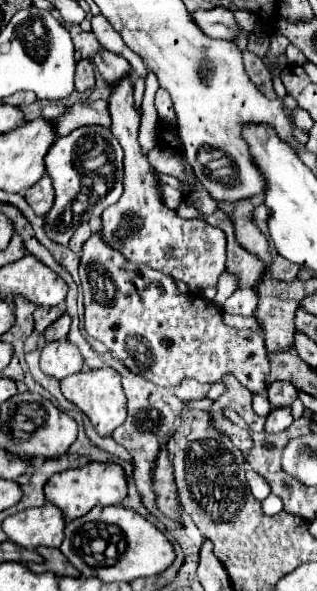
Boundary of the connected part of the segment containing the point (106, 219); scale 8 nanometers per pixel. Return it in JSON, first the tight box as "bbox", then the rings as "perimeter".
{"bbox":[101,77,227,293],"perimeter":[[[125,77],[121,83],[117,83],[113,87],[113,95],[109,99],[109,111],[111,111],[111,133],[113,137],[121,143],[123,151],[125,151],[125,179],[123,179],[123,195],[121,199],[107,207],[101,215],[103,219],[103,227],[101,227],[101,237],[107,245],[111,245],[113,249],[117,249],[119,253],[123,253],[123,257],[127,257],[129,261],[135,263],[145,263],[161,273],[167,273],[171,277],[175,277],[177,281],[185,281],[189,285],[189,291],[195,293],[197,287],[209,287],[217,283],[217,277],[225,271],[225,245],[227,245],[227,237],[219,227],[213,227],[209,223],[205,223],[203,219],[183,219],[179,217],[179,213],[175,209],[169,209],[163,203],[161,197],[161,181],[155,173],[155,169],[151,167],[147,155],[143,153],[137,137],[139,137],[139,113],[133,109],[133,87],[129,77]]]}

